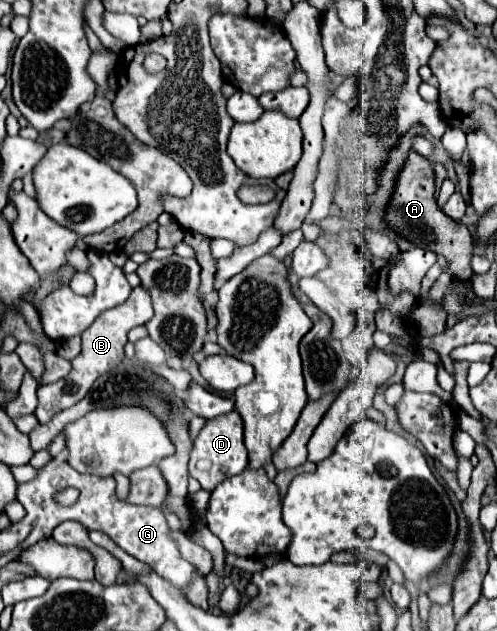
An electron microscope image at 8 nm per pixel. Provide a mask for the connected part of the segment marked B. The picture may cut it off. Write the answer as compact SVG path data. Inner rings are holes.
M137 286L121 306L101 312L101 316L81 334L81 352L79 352L77 358L71 360L71 366L73 366L71 372L65 378L61 378L53 384L41 386L37 390L39 404L37 404L37 410L35 410L35 418L39 422L49 422L57 412L77 404L89 392L89 388L93 386L93 382L99 376L103 376L105 372L109 372L111 368L115 368L123 360L123 346L127 344L127 332L135 326L145 324L151 318L153 318L151 298L141 286Z

